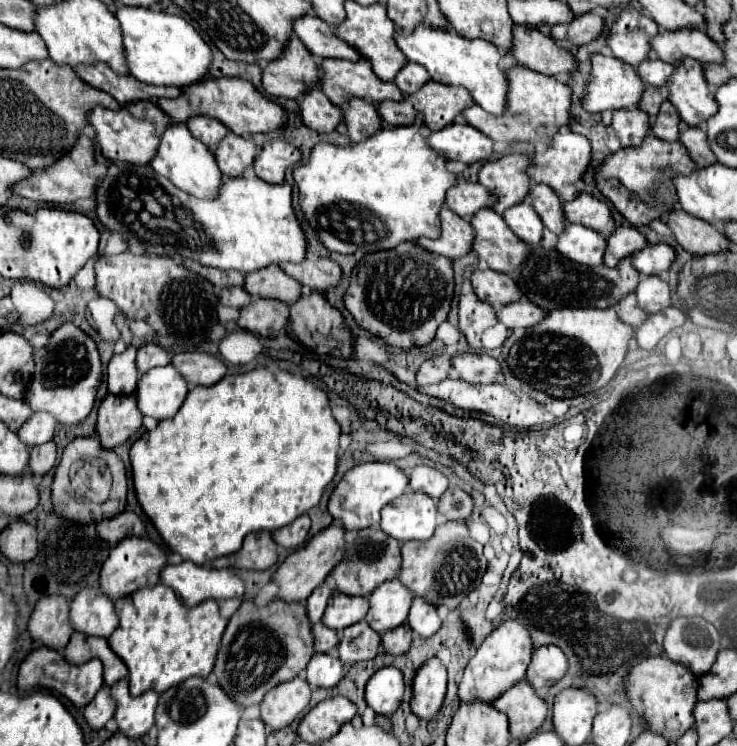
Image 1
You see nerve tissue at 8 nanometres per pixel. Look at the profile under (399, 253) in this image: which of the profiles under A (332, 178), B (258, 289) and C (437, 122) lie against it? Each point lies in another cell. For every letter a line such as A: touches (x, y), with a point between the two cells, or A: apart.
A: touches (391, 248)
B: apart
C: apart

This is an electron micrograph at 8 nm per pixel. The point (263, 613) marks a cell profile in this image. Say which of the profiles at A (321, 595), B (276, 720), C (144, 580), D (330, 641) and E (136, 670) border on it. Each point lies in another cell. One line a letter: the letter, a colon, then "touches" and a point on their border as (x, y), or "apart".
A: touches (307, 615)
B: touches (277, 685)
C: apart
D: touches (312, 639)
E: touches (218, 648)

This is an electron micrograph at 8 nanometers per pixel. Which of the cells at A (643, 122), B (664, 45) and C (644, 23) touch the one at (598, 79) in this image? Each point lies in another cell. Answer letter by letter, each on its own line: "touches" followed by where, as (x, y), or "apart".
A: touches (625, 108)
B: apart
C: touches (622, 60)

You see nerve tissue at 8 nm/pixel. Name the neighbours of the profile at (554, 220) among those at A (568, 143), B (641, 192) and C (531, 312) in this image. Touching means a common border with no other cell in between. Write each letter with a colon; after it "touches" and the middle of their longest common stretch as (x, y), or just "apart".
A: touches (547, 185)
B: apart
C: apart

